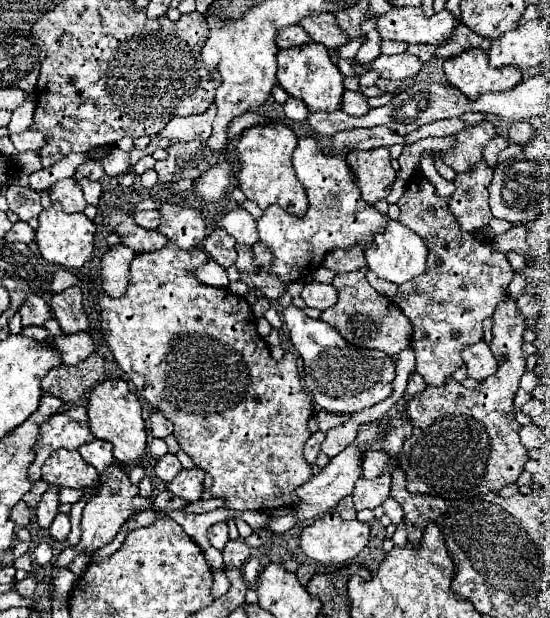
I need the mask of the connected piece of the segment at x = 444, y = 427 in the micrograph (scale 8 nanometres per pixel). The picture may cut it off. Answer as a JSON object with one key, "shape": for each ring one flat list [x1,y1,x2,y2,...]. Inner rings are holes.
{"shape":[[507,296,495,308,493,340,489,344,499,360,497,372,473,390,467,390,449,376,447,384,427,386,407,402,413,434,403,444,399,466,407,476,409,492,457,500,499,492,503,486,517,482,529,460,527,448,519,440,521,424,513,416,513,394,527,364,527,354,521,348,525,328,527,322,519,316,515,298]]}

